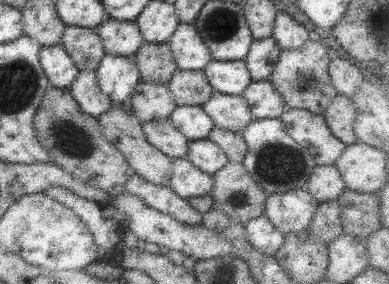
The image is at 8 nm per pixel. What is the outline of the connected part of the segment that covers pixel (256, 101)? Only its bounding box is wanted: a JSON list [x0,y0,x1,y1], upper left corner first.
[240,80,286,119]

